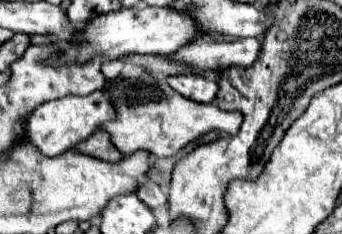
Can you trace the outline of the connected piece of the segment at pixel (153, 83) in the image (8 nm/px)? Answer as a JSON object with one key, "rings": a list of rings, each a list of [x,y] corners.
{"rings":[[[142,72],[138,78],[118,78],[112,80],[108,90],[116,116],[100,128],[110,134],[112,144],[124,156],[130,156],[136,150],[150,150],[156,158],[168,158],[210,130],[218,130],[220,134],[236,134],[242,124],[240,112],[224,112],[214,104],[198,104],[188,100],[172,90],[166,78],[156,74]]]}

